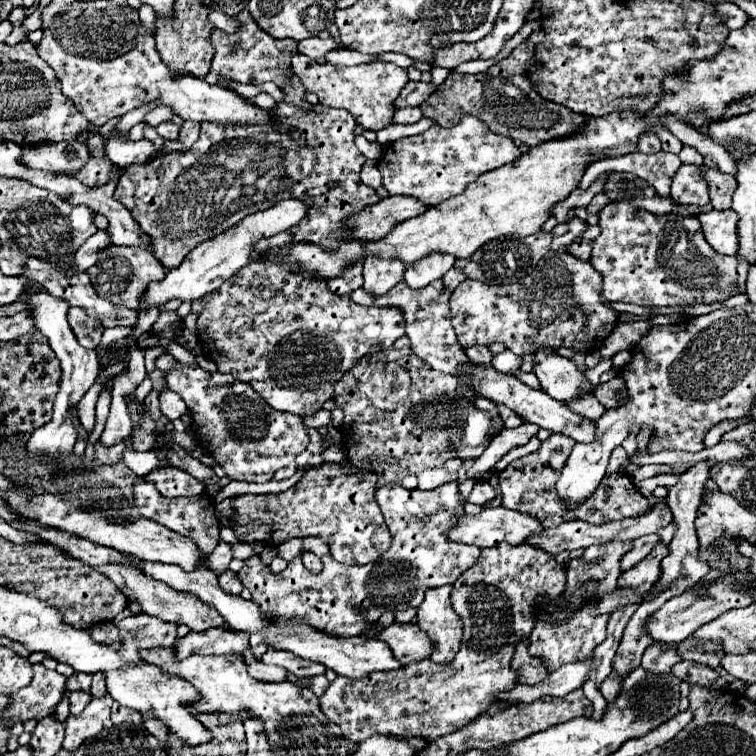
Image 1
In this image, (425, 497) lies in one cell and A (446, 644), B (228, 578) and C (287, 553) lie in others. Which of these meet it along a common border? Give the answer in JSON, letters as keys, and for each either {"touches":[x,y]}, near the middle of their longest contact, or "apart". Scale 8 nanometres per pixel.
{"A":{"touches":[433,588]},"B":{"touches":[239,580]},"C":{"touches":[299,553]}}

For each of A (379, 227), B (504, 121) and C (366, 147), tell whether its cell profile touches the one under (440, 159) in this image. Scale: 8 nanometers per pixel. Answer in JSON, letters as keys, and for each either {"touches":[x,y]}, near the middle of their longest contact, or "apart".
{"A":{"touches":[412,196]},"B":{"touches":[479,120]},"C":{"touches":[382,154]}}

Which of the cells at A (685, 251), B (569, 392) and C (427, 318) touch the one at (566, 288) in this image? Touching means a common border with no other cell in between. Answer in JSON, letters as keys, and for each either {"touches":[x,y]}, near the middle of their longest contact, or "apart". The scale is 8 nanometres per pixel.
{"A":{"touches":[599,274]},"B":{"touches":[545,346]},"C":{"touches":[453,325]}}

